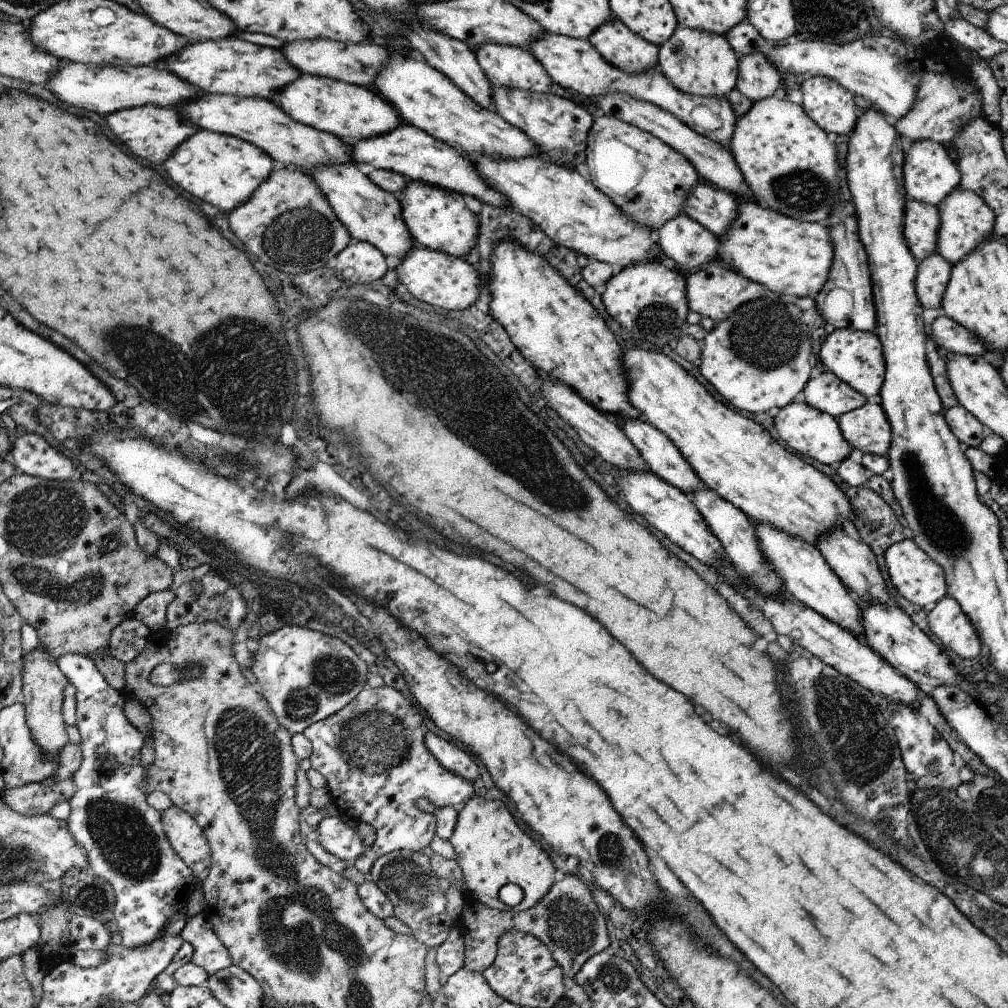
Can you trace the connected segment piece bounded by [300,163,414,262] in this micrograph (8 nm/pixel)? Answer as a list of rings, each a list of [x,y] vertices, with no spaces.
[[[346,163],[330,165],[324,169],[300,168],[300,170],[308,173],[318,183],[337,213],[337,217],[345,223],[354,240],[373,244],[391,261],[400,262],[414,248],[413,238],[402,216],[400,197],[374,183],[366,173],[366,169],[354,163]]]

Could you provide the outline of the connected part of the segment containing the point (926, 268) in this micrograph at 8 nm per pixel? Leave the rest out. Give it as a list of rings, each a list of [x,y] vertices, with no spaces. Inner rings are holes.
[[[938,252],[918,262],[914,286],[923,308],[941,306],[952,265]]]

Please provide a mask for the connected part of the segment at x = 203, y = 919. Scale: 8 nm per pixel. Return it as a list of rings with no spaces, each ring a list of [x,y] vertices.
[[[207,913],[188,918],[181,937],[194,947],[191,962],[201,966],[209,975],[233,964],[228,949],[215,933]]]

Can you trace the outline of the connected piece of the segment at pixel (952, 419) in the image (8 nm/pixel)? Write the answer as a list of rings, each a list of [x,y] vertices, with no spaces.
[[[960,403],[944,409],[944,412],[944,418],[952,434],[958,438],[964,448],[980,446],[988,433],[985,425],[977,418],[974,418],[974,415],[970,414],[968,409]]]

